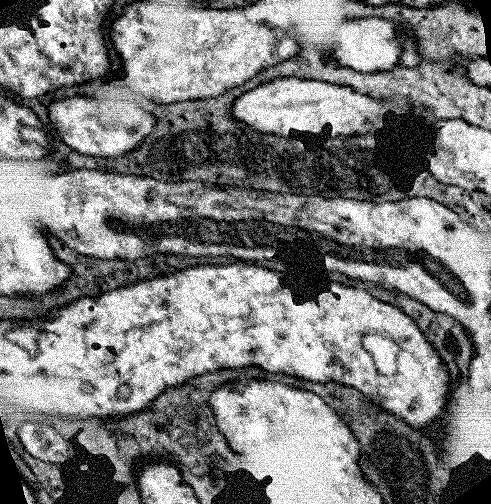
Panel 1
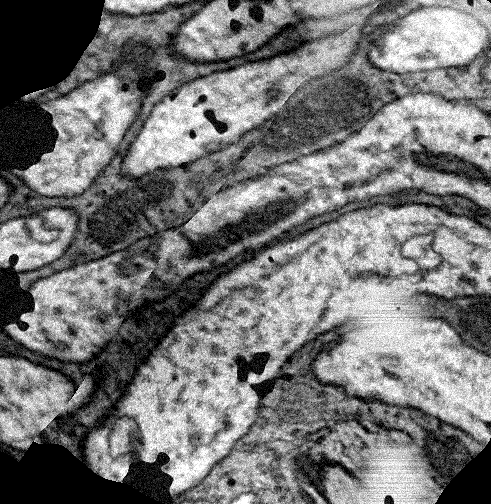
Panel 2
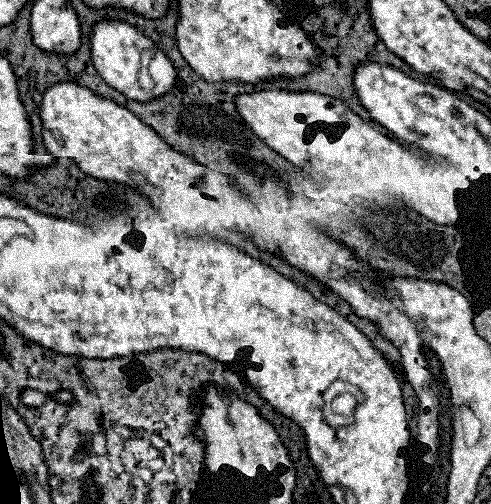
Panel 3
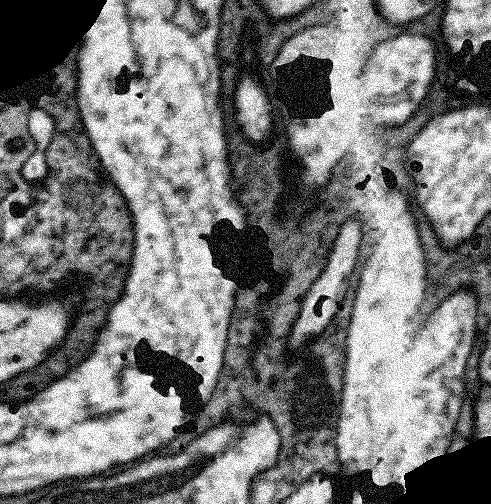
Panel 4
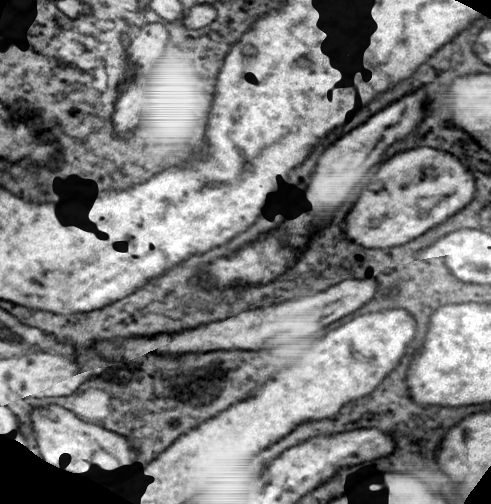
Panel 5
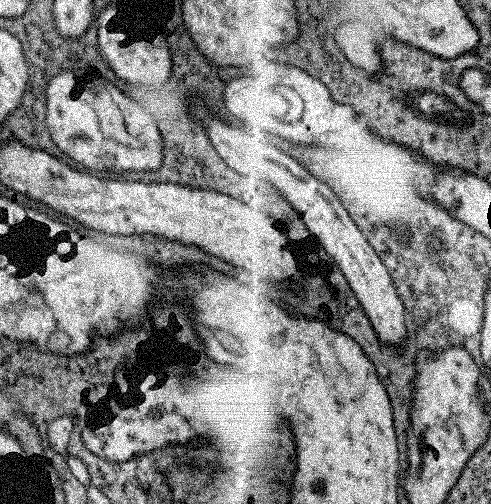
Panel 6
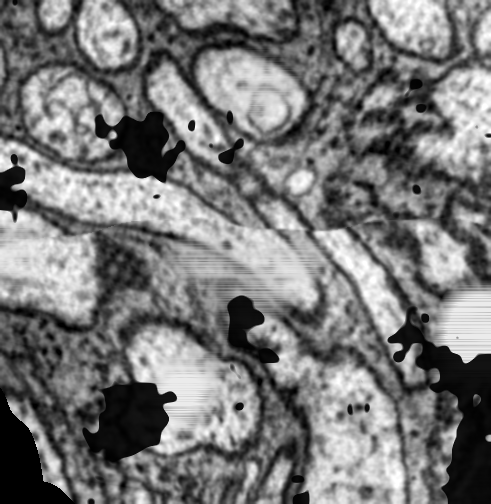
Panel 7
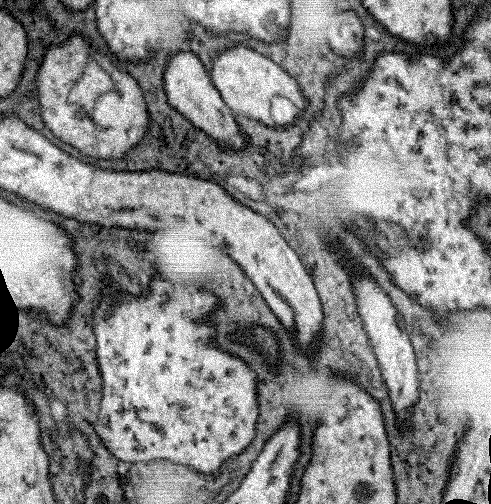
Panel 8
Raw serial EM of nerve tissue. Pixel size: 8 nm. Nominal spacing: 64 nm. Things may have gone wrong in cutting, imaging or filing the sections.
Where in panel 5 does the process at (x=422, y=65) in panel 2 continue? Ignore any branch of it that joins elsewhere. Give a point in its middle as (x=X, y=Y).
(x=69, y=446)

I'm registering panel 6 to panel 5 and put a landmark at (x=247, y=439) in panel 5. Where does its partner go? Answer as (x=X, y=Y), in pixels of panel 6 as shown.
(x=422, y=164)

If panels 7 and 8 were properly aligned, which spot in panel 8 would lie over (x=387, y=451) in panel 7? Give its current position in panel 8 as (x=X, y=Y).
(x=380, y=453)

